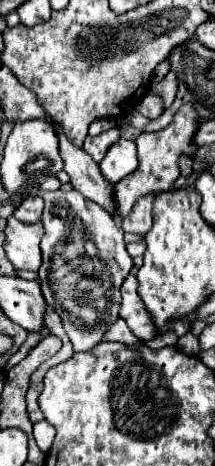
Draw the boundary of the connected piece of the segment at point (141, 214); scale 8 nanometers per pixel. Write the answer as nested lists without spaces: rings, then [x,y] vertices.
[[[154,193],[152,195],[144,195],[136,201],[136,205],[132,207],[132,211],[122,217],[122,229],[126,233],[140,233],[146,235],[152,227],[152,201],[154,201]]]

